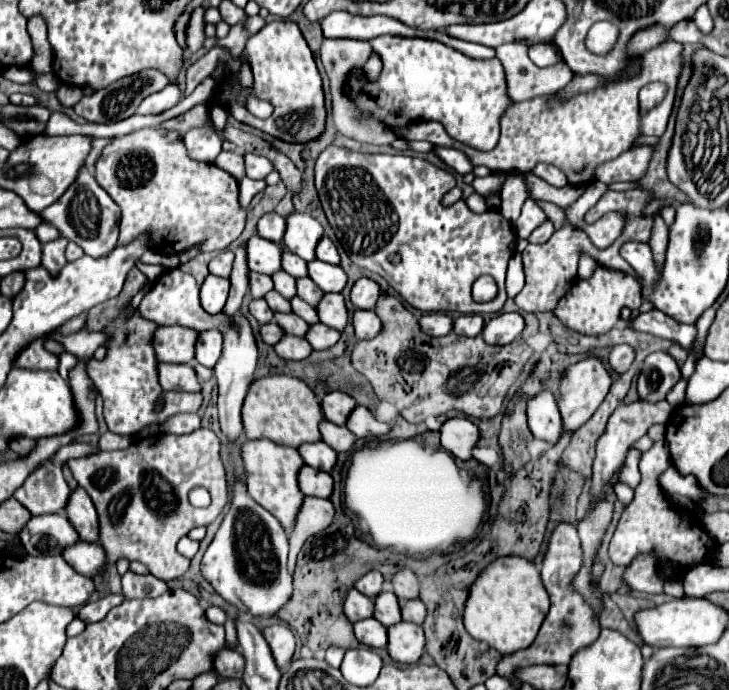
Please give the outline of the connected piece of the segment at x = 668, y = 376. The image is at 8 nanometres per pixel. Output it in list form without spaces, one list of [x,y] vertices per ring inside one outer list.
[[[654,352],[644,360],[638,376],[640,400],[656,404],[666,400],[666,394],[680,380],[680,368],[668,352]]]

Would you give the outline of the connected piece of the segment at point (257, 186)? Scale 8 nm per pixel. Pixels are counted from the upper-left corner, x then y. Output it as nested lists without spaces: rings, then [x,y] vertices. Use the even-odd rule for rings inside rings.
[[[242,178],[238,184],[240,184],[240,208],[248,208],[250,200],[268,186],[264,180],[250,180],[250,178]]]

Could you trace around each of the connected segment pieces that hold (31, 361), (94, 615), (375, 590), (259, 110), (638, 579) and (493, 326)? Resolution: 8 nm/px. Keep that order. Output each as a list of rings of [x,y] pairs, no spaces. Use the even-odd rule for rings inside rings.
[[[48,336],[44,338],[36,338],[32,340],[14,360],[14,366],[18,368],[26,368],[26,370],[58,370],[58,356],[48,352],[44,348],[44,342],[46,342]]]
[[[118,594],[118,596],[108,596],[108,598],[104,598],[104,600],[98,600],[98,602],[88,602],[86,606],[82,606],[80,608],[80,618],[84,620],[84,622],[100,622],[100,620],[104,620],[106,618],[106,614],[114,608],[114,606],[120,606],[122,602],[126,602],[128,598],[126,596],[122,596],[122,594]]]
[[[372,570],[372,572],[368,572],[366,576],[362,576],[362,578],[354,584],[354,588],[360,590],[362,594],[370,596],[370,598],[376,598],[376,596],[382,592],[382,588],[384,588],[384,578],[382,578],[380,572]]]
[[[248,98],[248,110],[258,118],[268,118],[274,108],[272,108],[270,102],[264,102],[264,100],[258,100],[258,98]]]
[[[636,560],[632,568],[624,570],[624,582],[638,592],[646,594],[664,592],[664,580],[656,574],[656,568],[652,568],[652,560]]]
[[[518,312],[500,314],[484,326],[484,340],[488,344],[510,344],[524,330],[524,318]]]

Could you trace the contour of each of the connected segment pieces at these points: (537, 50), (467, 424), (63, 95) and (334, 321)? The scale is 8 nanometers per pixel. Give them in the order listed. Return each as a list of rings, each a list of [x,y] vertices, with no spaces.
[[[534,44],[534,46],[530,46],[530,60],[536,66],[544,68],[544,66],[556,64],[560,60],[560,54],[554,44]]]
[[[452,418],[440,428],[442,448],[460,460],[470,460],[472,450],[478,446],[480,428],[466,418]]]
[[[62,84],[56,94],[58,94],[58,98],[60,98],[60,102],[62,102],[64,106],[74,106],[76,100],[80,100],[82,90],[80,90],[78,86],[66,86],[66,84]]]
[[[324,294],[324,300],[318,304],[318,316],[320,322],[324,322],[330,328],[344,330],[348,324],[348,310],[342,294]]]

